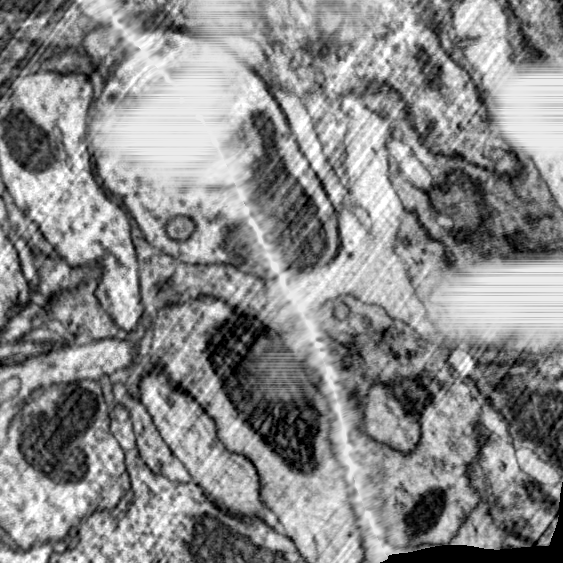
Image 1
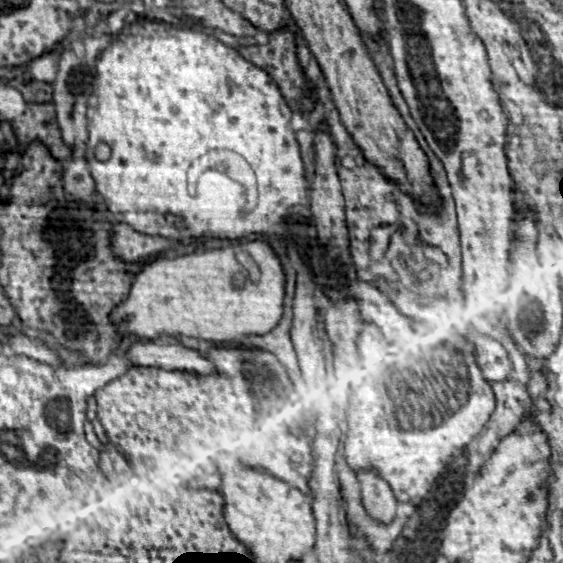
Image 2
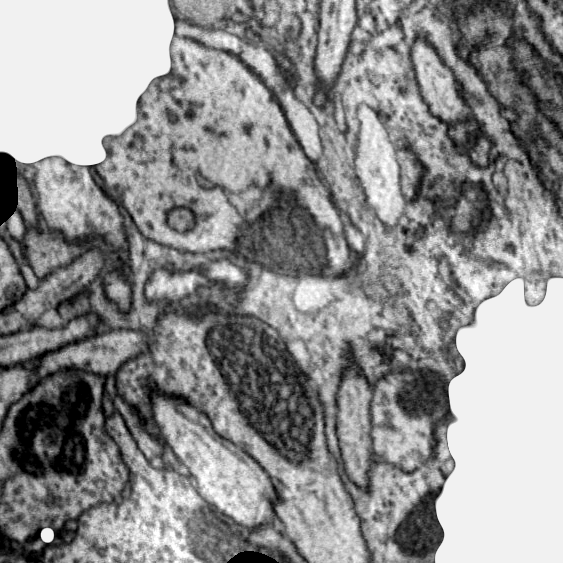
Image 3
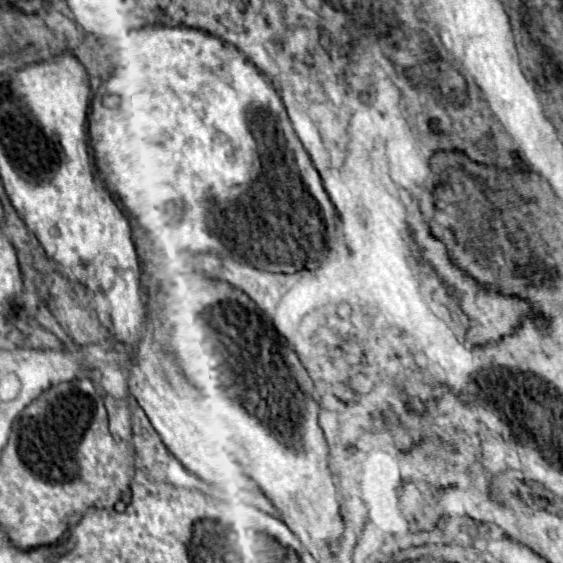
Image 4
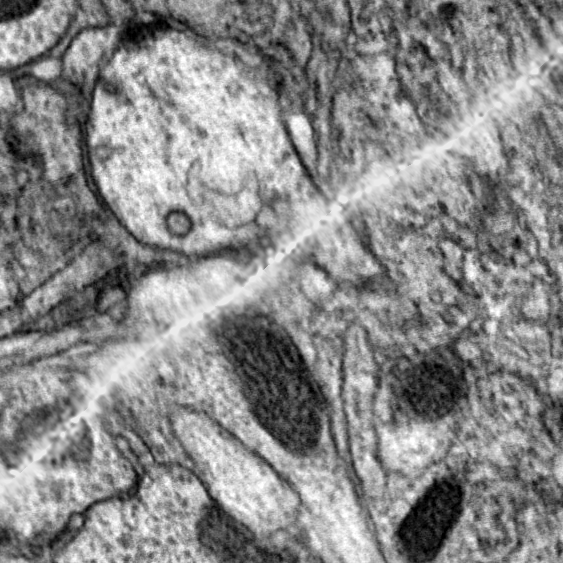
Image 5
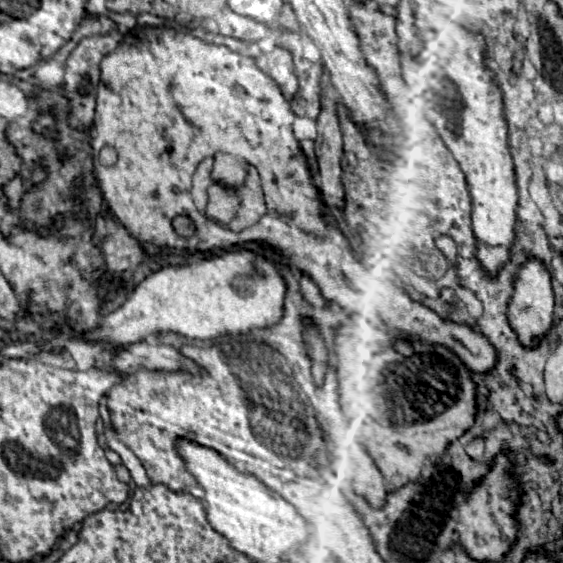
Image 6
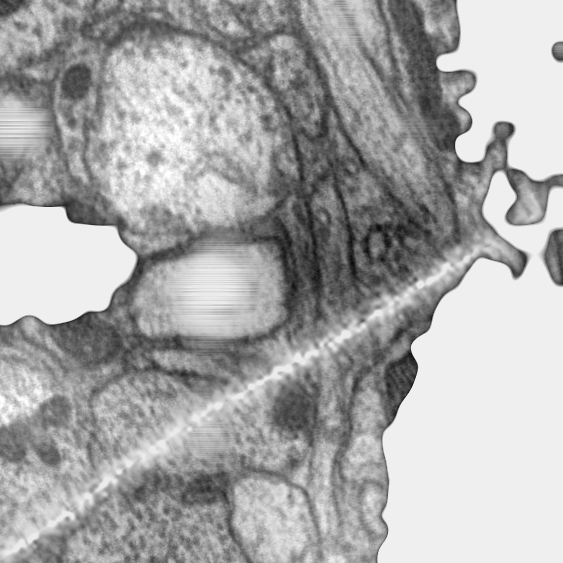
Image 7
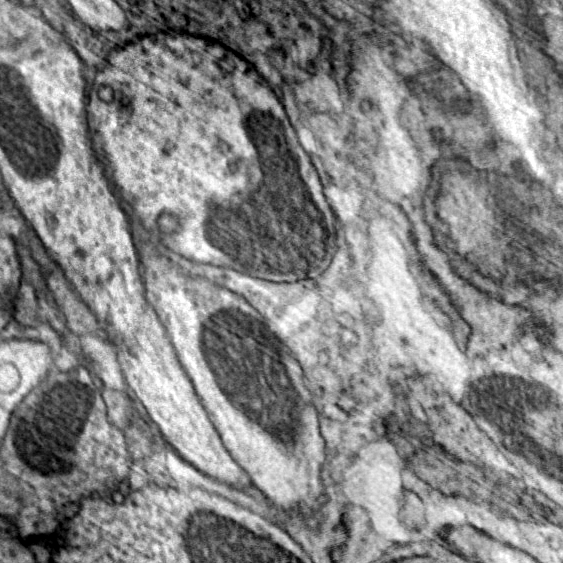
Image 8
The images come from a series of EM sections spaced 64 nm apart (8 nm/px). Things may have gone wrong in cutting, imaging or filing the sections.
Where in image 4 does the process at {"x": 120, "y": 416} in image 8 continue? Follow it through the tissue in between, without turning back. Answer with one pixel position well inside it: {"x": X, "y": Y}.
{"x": 119, "y": 412}

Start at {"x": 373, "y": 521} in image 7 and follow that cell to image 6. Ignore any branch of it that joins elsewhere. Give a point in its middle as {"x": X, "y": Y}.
{"x": 368, "y": 479}

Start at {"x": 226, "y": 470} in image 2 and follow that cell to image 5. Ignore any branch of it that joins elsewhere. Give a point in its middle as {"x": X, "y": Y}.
{"x": 243, "y": 485}

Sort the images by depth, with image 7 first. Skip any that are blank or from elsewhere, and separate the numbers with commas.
7, 2, 6, 5, 3, 1, 4, 8

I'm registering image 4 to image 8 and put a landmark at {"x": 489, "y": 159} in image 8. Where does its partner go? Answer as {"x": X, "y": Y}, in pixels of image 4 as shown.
{"x": 487, "y": 150}

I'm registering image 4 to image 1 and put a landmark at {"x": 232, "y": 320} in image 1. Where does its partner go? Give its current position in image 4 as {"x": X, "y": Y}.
{"x": 225, "y": 304}

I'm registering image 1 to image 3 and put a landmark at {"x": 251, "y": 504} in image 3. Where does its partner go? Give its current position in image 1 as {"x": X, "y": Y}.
{"x": 255, "y": 511}

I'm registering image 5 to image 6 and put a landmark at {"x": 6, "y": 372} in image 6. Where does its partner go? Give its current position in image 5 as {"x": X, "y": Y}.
{"x": 2, "y": 369}

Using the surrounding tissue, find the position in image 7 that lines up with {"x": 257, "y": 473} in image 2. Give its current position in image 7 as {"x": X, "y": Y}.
{"x": 260, "y": 473}

